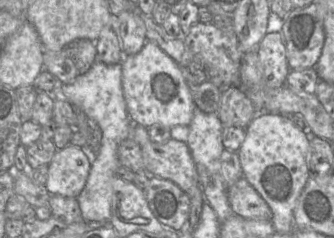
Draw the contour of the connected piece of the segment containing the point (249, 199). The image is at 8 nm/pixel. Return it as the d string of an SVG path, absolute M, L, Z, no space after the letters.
M245 177L227 187L226 192L235 214L247 219L271 221L271 208Z

